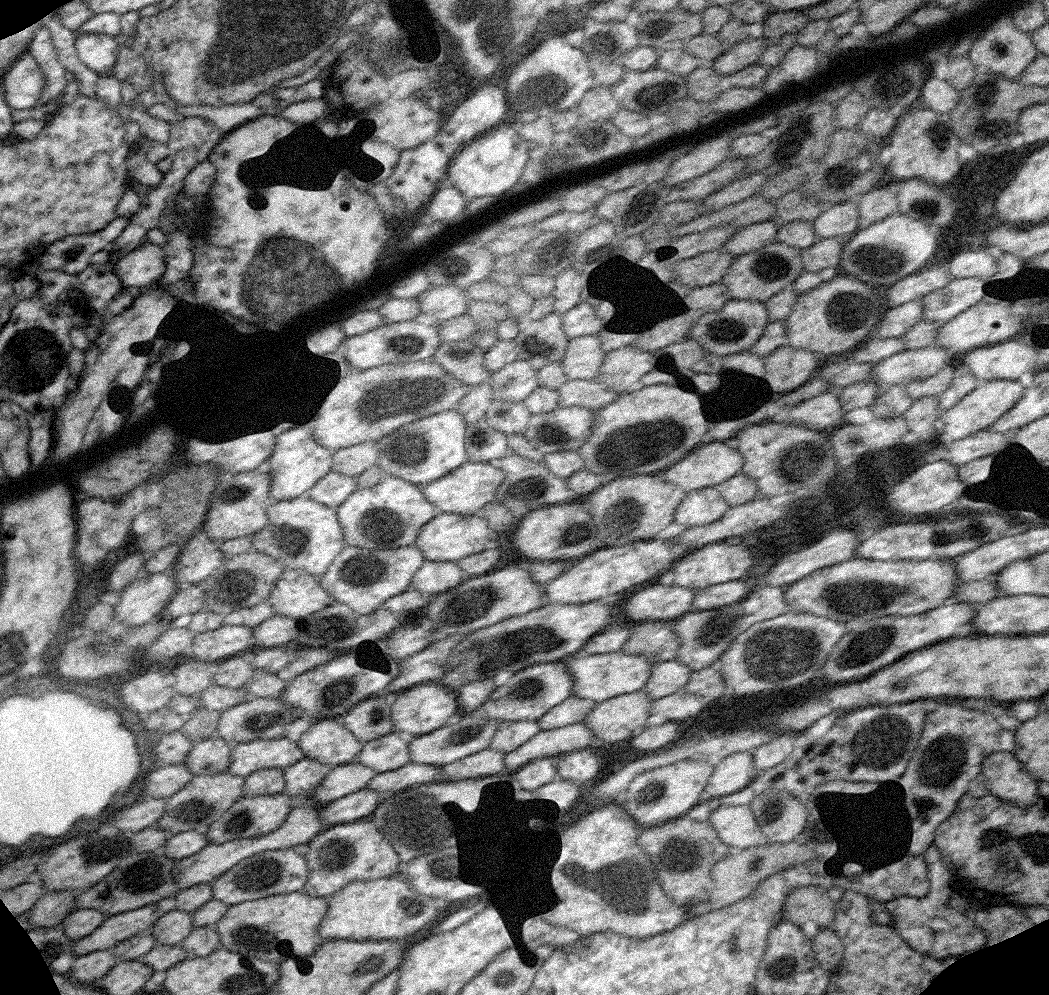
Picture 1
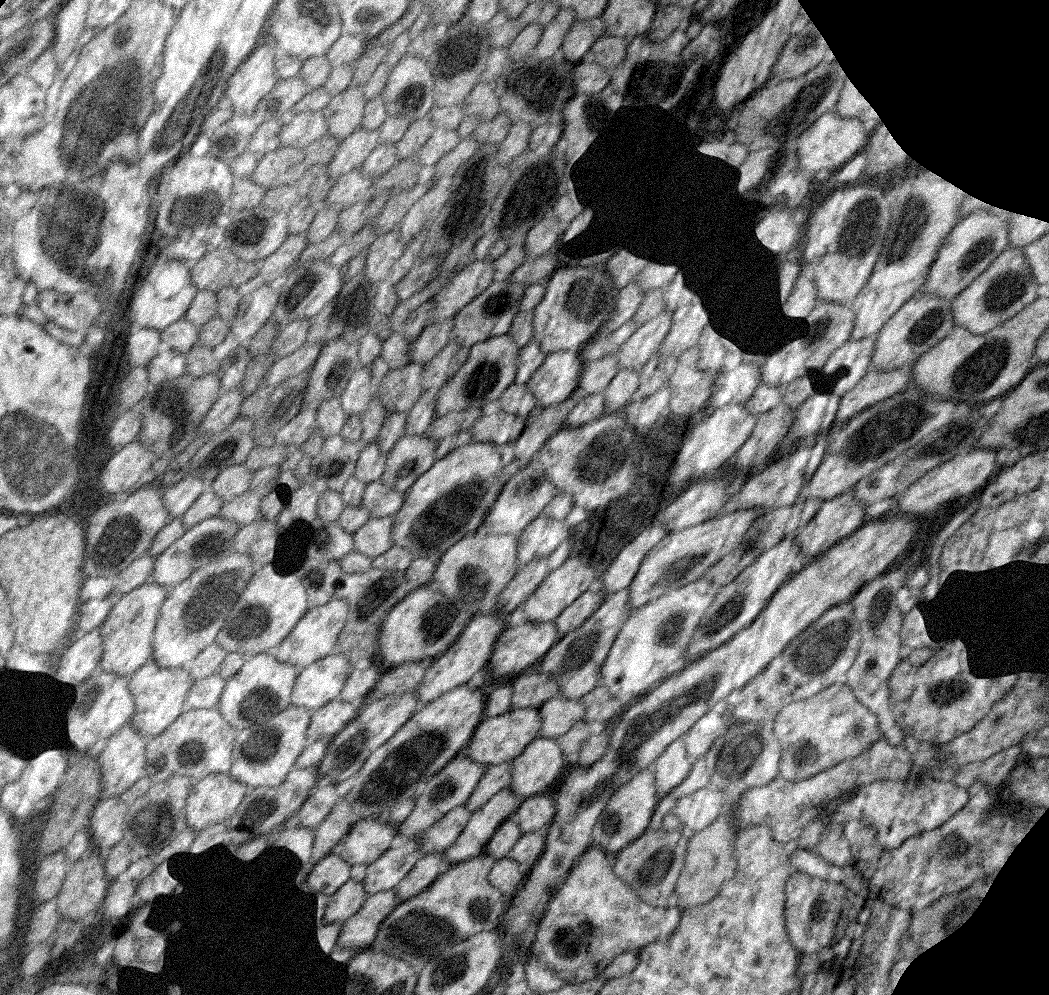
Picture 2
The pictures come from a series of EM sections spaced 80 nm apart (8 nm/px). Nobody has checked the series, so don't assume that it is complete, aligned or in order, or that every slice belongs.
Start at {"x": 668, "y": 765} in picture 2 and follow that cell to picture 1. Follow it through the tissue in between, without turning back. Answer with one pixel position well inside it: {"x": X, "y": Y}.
{"x": 736, "y": 770}

